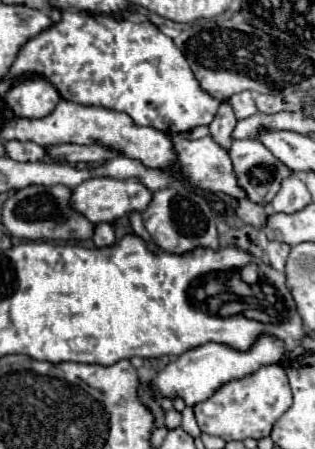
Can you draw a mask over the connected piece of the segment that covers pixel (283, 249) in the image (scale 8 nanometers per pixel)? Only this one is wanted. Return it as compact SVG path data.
M268 242L266 252L268 252L268 258L270 258L270 264L276 270L284 270L286 258L290 254L290 246L288 244L282 244L282 242Z

